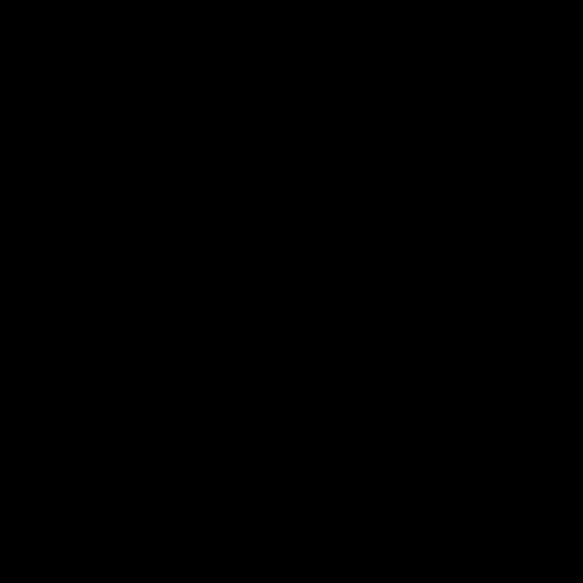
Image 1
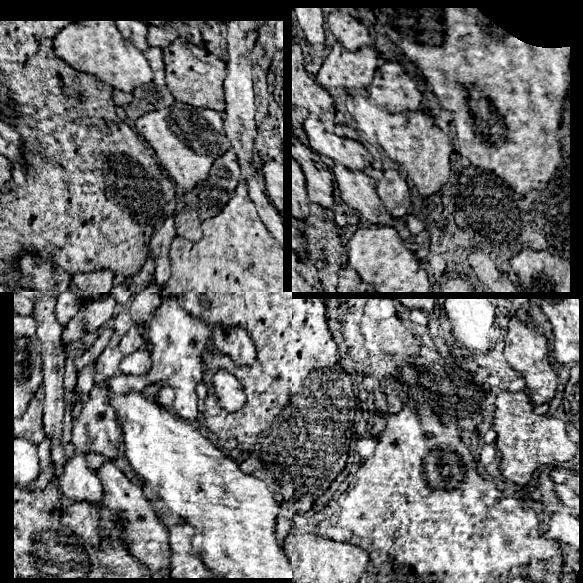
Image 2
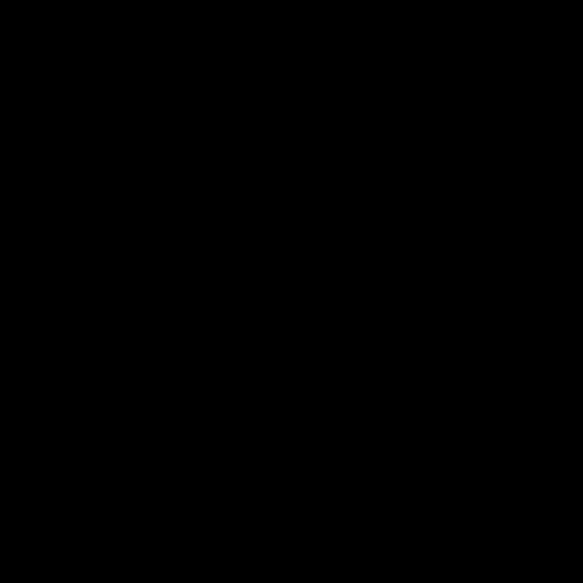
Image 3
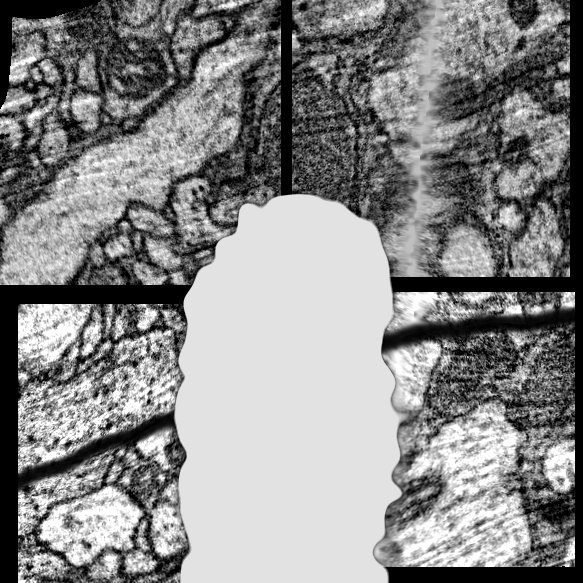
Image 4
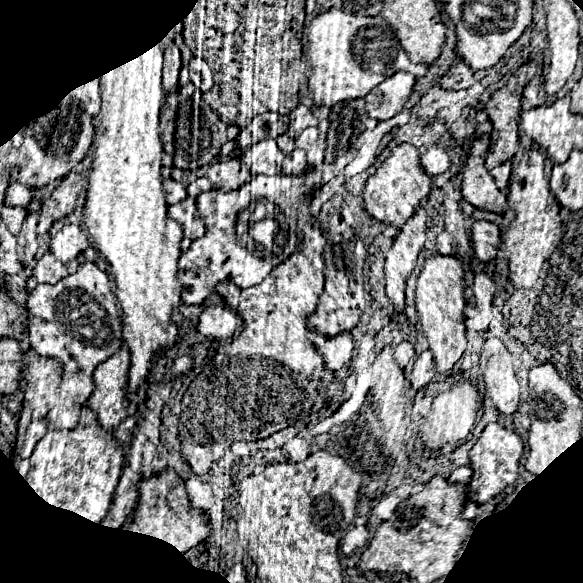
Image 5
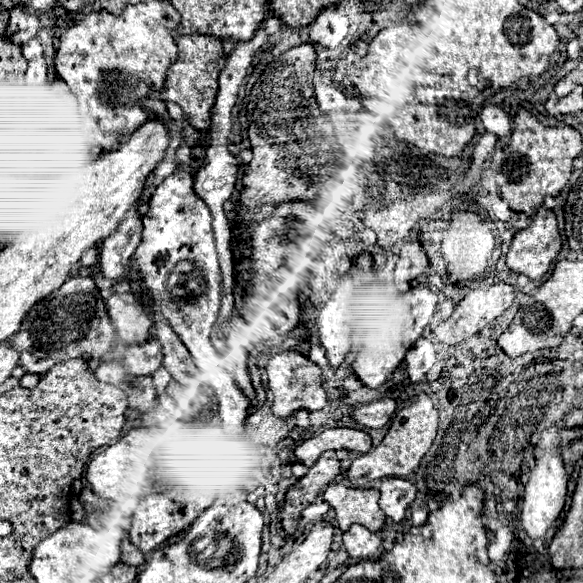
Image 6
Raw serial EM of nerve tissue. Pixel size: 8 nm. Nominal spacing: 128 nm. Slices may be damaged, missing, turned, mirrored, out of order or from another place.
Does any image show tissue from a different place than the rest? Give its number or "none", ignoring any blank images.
none

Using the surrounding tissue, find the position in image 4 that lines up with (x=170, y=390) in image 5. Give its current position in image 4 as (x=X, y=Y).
(x=250, y=90)

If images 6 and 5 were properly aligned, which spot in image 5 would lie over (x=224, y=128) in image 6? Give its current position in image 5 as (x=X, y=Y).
(x=183, y=360)

